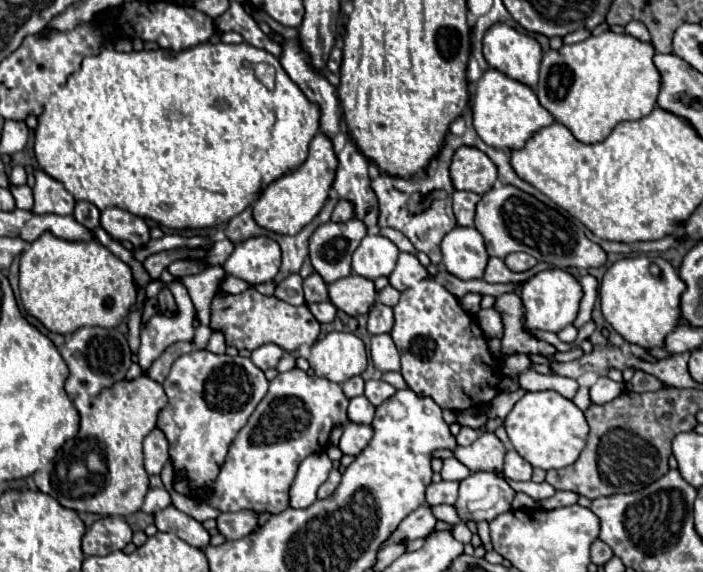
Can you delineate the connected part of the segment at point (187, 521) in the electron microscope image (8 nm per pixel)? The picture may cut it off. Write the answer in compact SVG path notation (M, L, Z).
M173 504L155 512L155 526L159 532L171 532L175 536L179 536L181 540L185 540L187 544L205 550L209 546L209 532L203 528L201 522L197 522L195 518L183 514L181 510L177 510Z

